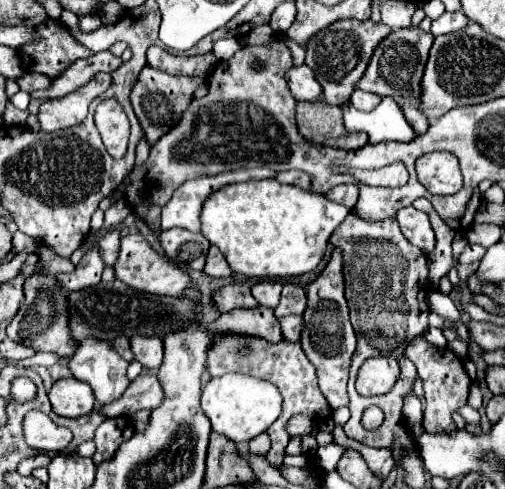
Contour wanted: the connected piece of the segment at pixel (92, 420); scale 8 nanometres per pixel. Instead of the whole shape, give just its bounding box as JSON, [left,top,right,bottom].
[62,411,106,453]

